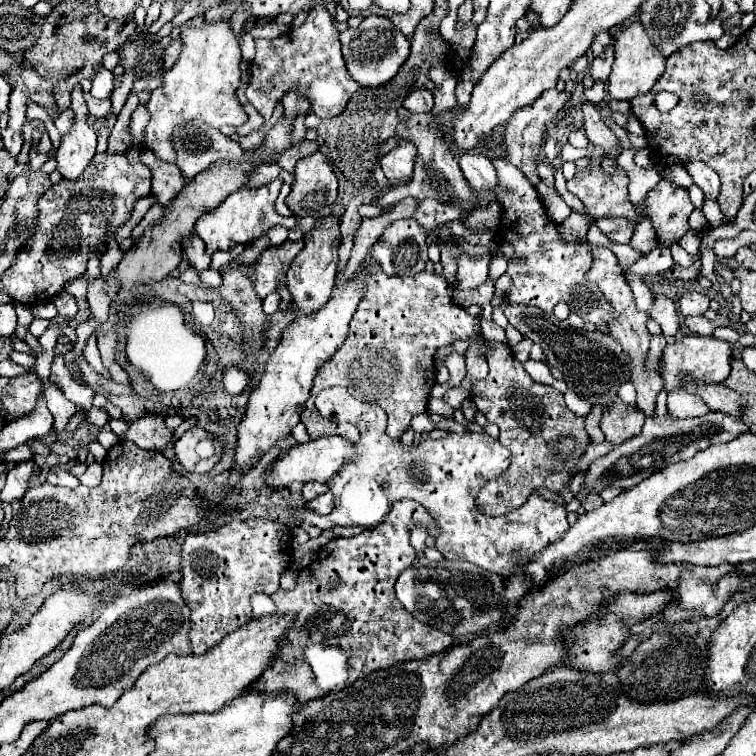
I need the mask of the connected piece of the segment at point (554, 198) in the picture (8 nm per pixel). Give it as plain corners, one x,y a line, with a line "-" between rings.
544,180
538,182
538,192
540,192
540,196
544,198
544,206
546,206
546,210
548,210
548,216
550,216
556,224
560,224
560,222
572,212
570,206
562,200
562,196
560,196
554,188
550,188

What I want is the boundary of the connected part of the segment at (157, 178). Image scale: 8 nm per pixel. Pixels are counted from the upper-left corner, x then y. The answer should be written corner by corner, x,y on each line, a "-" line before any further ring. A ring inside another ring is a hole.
142,152
142,164
152,170
152,196
158,204
166,206
184,188
184,178
176,164
158,160
152,152

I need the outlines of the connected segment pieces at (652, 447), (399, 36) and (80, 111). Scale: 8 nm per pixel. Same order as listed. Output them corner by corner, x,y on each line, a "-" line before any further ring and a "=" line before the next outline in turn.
662,390
658,394
658,402
656,402
656,412
652,416
646,418
642,432
638,438
624,442
620,446
616,446
612,452
608,452
606,456
594,460
584,476
584,484
580,488
580,492
576,494
578,502
584,502
586,496
590,492
602,492
608,486
616,486
616,488
632,488
636,484
640,484
640,480
648,478
650,474
662,470
664,466
672,464
672,462
680,462
680,460
688,460
688,456
694,456
696,452
704,450
702,446
702,438
704,432
712,432
706,436
714,436
714,442
728,442
732,440
736,434
748,432
748,428
744,426
744,422
740,418
732,418
732,416
724,416
720,418
720,412
708,412
704,416
692,418
692,420
670,420
668,418
668,410
666,410
666,392
=
384,16
364,18
358,28
344,30
340,34
340,40
348,74
364,88
382,86
384,82
390,82
410,54
408,38
402,32
398,32
396,26
=
82,86
72,90
72,110
76,114
74,128
62,138
62,144
56,152
56,170
68,180
76,180
92,162
96,152
96,132
86,126
88,108
82,98

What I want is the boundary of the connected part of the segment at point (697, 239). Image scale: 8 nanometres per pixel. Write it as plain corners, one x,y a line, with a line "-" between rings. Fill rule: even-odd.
689,230
678,242
678,244
689,254
696,255
701,243
701,236

